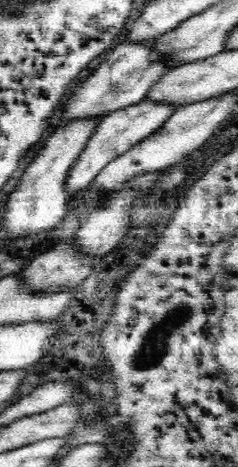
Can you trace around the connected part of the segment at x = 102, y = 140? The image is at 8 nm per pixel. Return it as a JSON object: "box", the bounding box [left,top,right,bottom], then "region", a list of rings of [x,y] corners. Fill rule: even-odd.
{"box":[65,99,178,195],"region":[[[144,99],[129,108],[120,109],[104,116],[97,128],[91,133],[90,139],[85,143],[84,149],[79,153],[78,159],[72,164],[67,173],[65,189],[70,195],[89,188],[92,180],[119,155],[158,131],[166,120],[174,113],[178,107],[166,105],[165,103],[154,103],[149,99]]]}

